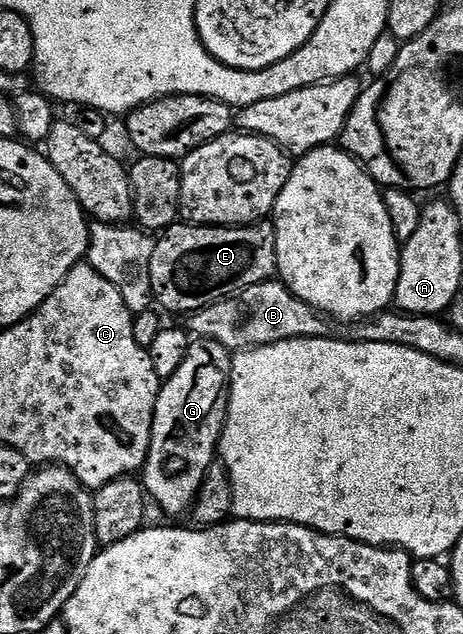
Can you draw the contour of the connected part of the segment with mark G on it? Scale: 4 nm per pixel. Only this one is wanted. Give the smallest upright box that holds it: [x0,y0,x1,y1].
[143,339,233,515]

